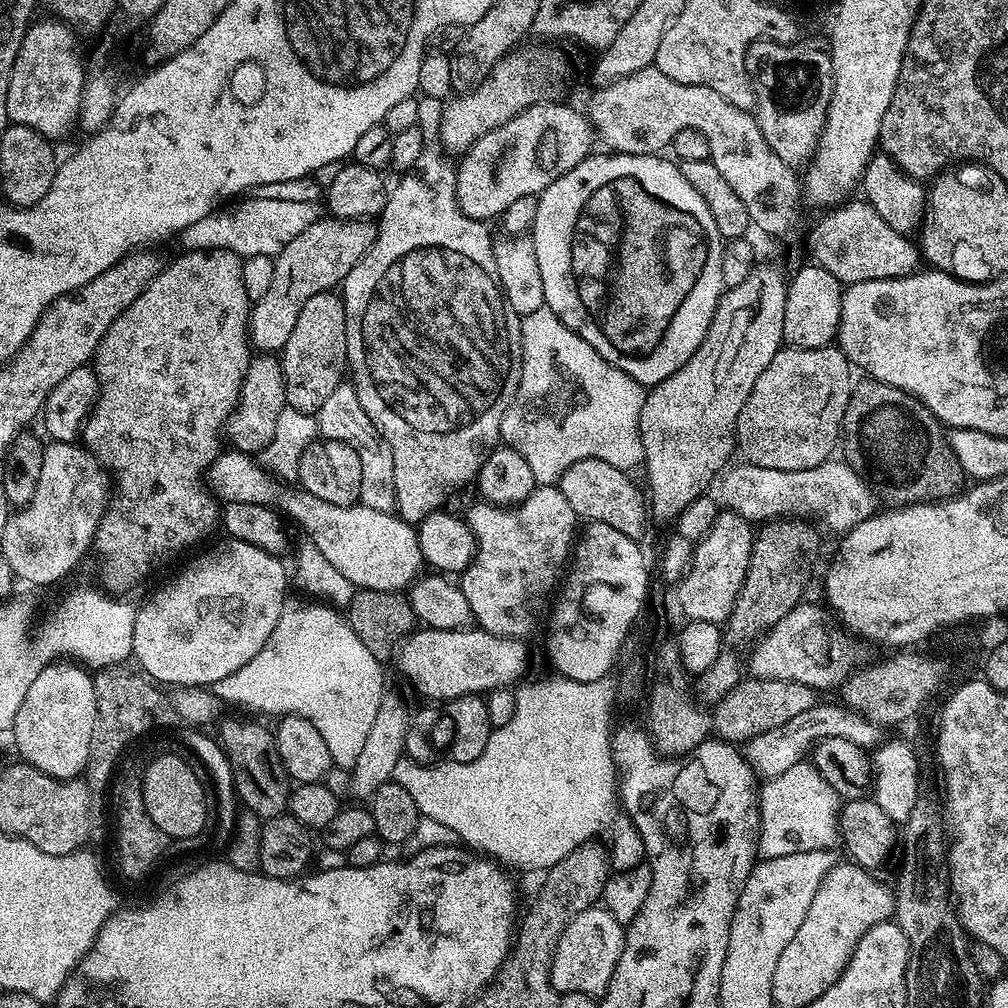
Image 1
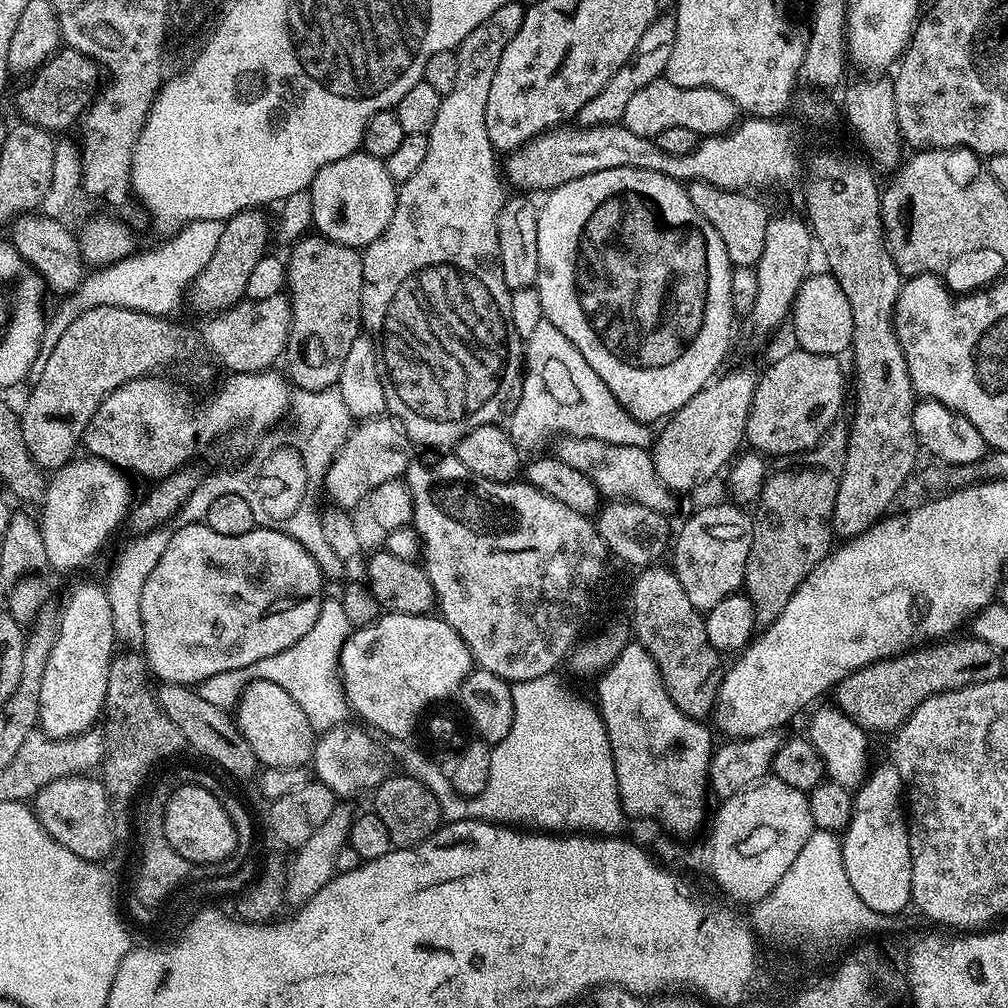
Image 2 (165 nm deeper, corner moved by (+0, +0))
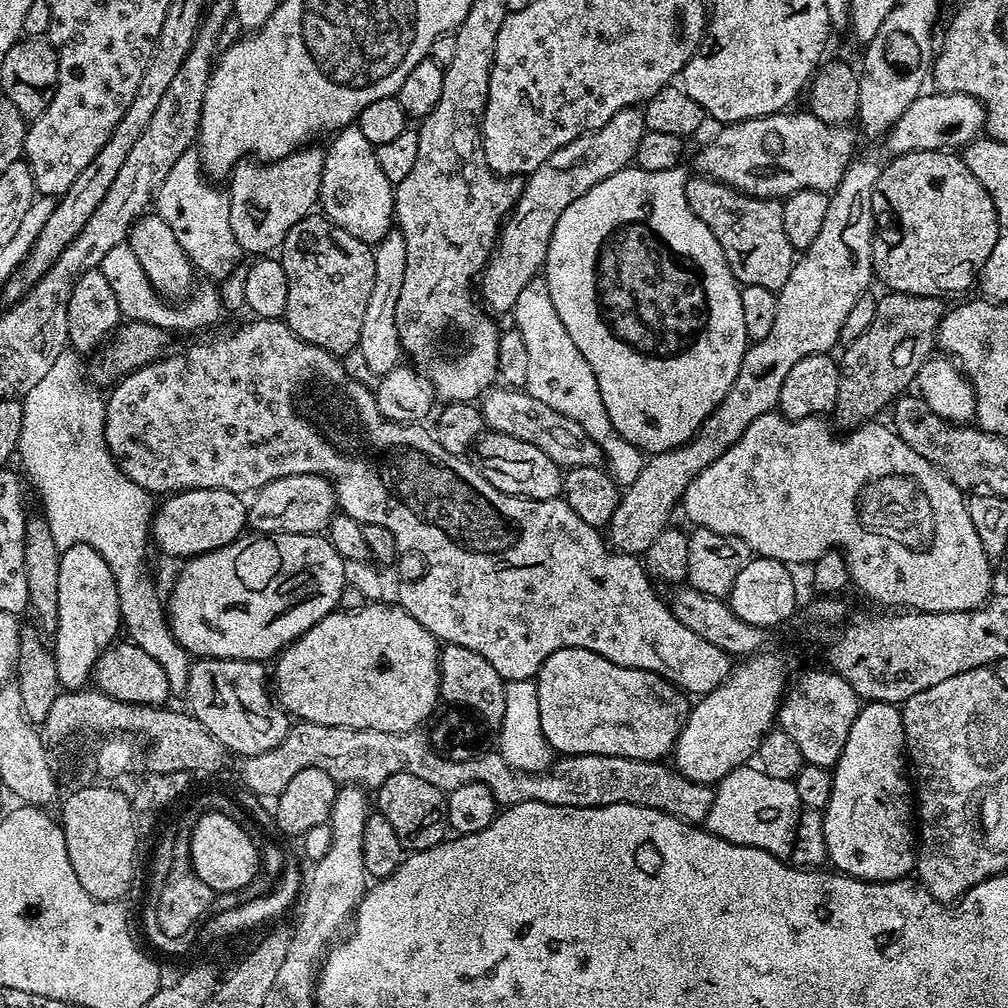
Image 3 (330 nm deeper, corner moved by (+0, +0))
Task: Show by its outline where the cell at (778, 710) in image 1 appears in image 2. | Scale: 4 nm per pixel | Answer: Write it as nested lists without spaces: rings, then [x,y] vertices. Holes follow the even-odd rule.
[[[975,638],[956,639],[921,646],[905,652],[903,656],[879,660],[850,673],[834,689],[835,707],[842,709],[859,728],[869,734],[892,734],[908,721],[915,708],[926,702],[926,698],[950,690],[969,688],[971,684],[994,682],[1005,675],[1001,649]]]

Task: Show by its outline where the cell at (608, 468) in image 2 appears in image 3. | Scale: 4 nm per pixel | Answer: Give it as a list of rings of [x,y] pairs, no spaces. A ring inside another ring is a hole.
[[[496,386],[484,393],[478,404],[484,423],[491,431],[505,432],[514,438],[522,438],[522,442],[530,442],[530,446],[538,446],[546,458],[550,458],[561,469],[574,467],[601,467],[602,457],[598,442],[574,422],[574,418],[566,418],[566,414],[558,414],[558,410],[546,406],[546,402],[538,402],[527,390],[513,390],[507,386]]]

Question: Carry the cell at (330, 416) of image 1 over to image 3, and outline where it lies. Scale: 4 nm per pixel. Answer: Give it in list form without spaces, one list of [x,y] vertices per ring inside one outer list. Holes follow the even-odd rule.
[[[393,230],[374,248],[374,290],[370,290],[370,302],[366,302],[366,315],[362,318],[362,334],[358,356],[376,378],[385,376],[401,363],[400,327],[396,321],[398,298],[402,294],[402,280],[406,278],[406,238],[399,230]]]

